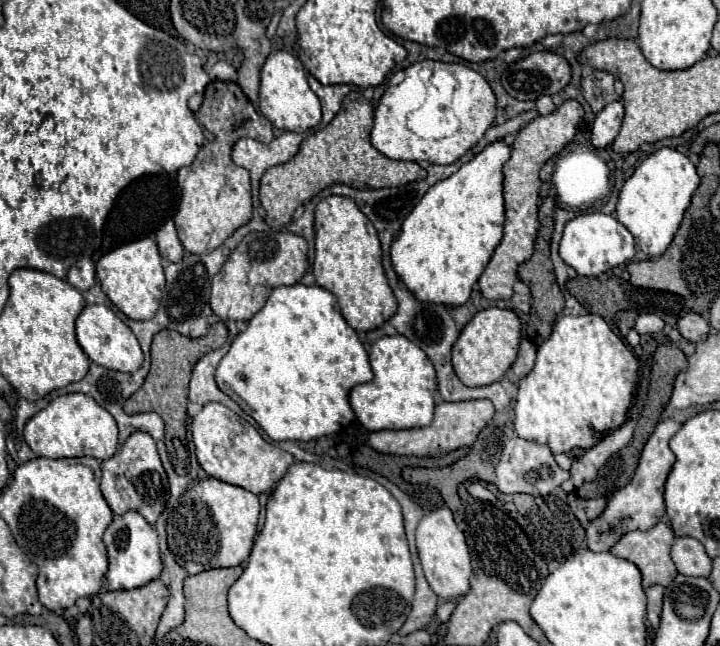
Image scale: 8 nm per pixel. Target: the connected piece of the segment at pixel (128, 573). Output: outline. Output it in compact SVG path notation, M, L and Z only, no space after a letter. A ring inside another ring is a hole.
M127 511L125 515L115 515L113 523L105 531L103 537L109 553L109 571L107 571L107 589L109 591L121 591L121 589L137 589L153 579L159 579L163 563L159 555L159 541L157 531L145 523L145 519L135 513Z

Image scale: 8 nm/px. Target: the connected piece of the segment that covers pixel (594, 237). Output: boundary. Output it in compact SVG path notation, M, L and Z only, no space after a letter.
M593 211L583 213L565 225L559 243L559 255L569 267L573 267L579 273L579 276L595 277L621 263L631 261L635 257L635 241L629 229L623 227L613 215Z

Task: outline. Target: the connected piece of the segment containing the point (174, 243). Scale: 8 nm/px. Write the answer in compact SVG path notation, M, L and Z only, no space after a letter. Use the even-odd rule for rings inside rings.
M171 219L157 231L157 245L159 245L159 253L165 261L171 261L171 263L181 261L183 245L177 237L177 229L175 229L175 223Z

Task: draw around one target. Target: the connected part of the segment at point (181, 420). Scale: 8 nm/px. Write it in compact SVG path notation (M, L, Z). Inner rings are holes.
M223 321L215 323L209 327L209 335L199 337L199 339L189 339L179 335L177 331L159 331L153 339L151 345L151 371L143 383L143 387L133 393L123 409L133 415L133 413L145 413L145 411L155 411L165 419L167 431L165 435L169 439L177 437L181 441L185 441L185 433L187 433L187 393L189 393L189 379L191 379L191 371L197 363L197 359L217 347L221 347L227 341L227 327Z

